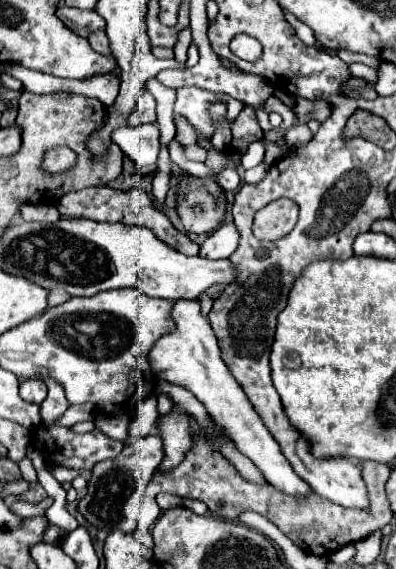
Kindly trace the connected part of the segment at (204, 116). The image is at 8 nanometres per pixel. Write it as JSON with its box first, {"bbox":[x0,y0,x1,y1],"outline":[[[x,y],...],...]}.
{"bbox":[176,87,216,137],"outline":[[[183,87],[176,93],[176,115],[184,115],[194,127],[198,127],[202,131],[202,135],[212,137],[214,127],[210,125],[210,117],[208,117],[208,107],[216,101],[216,93],[212,91],[204,91],[198,87]]]}

